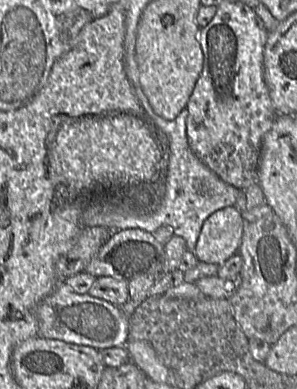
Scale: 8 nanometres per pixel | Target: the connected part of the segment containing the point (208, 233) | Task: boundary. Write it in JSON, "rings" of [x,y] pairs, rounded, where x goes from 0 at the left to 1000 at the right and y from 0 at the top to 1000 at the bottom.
{"rings":[[[788,530],[721,545],[684,573],[657,658],[673,674],[751,679],[801,648],[822,581],[825,566]]]}

